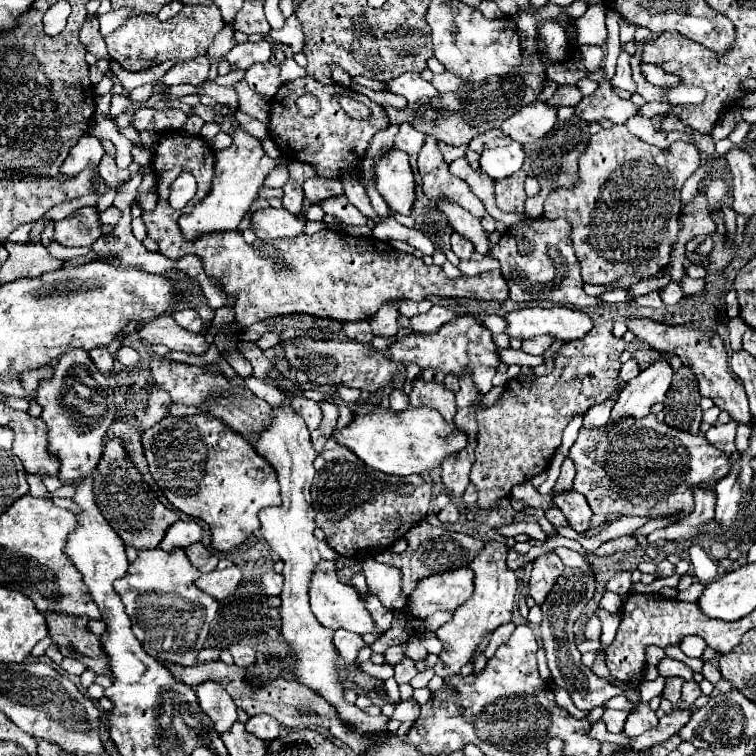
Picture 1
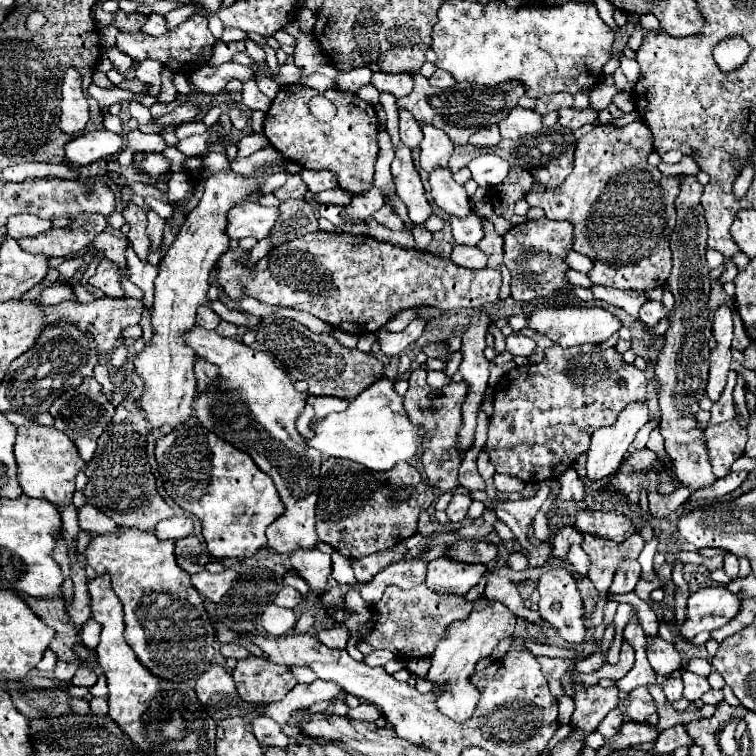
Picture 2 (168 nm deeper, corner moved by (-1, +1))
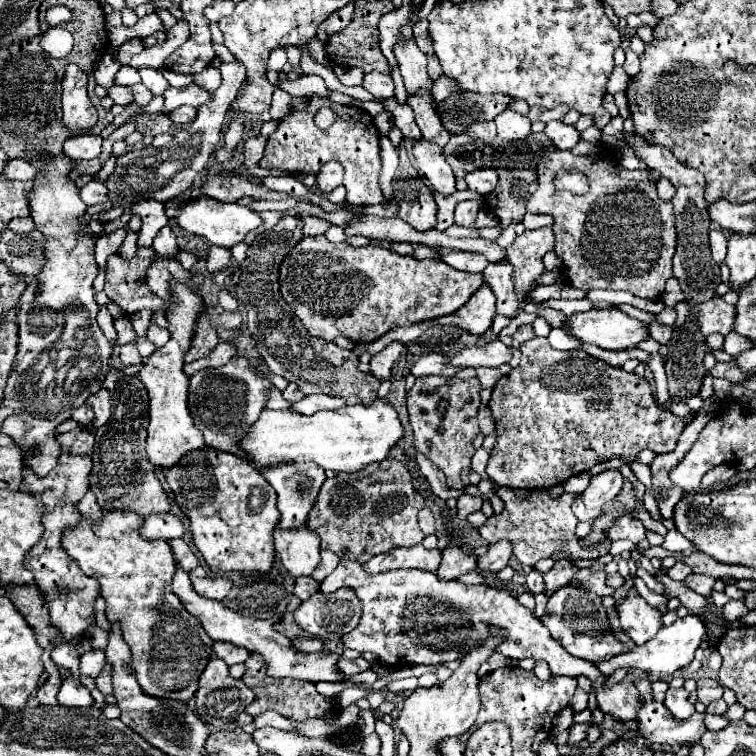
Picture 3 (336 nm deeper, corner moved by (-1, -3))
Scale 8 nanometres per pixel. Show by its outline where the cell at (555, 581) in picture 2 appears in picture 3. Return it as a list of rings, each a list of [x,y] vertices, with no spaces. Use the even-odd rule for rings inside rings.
[[[565,586],[563,590],[557,590],[549,598],[541,622],[551,630],[553,638],[557,642],[561,642],[561,646],[577,658],[601,662],[601,660],[609,660],[617,654],[623,654],[623,642],[619,642],[615,636],[609,636],[611,626],[607,620],[607,612],[601,604],[601,598],[593,592],[579,590],[573,586]]]

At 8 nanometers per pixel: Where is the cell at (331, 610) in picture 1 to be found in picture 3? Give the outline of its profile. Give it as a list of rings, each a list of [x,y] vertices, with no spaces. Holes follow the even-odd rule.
[[[277,524],[275,530],[273,530],[273,546],[275,546],[275,556],[279,556],[281,564],[295,578],[297,576],[309,576],[321,562],[321,558],[319,558],[319,536],[309,526],[281,528]]]

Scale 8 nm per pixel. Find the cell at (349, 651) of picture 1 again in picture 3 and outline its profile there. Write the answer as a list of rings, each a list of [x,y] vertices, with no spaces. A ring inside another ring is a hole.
[[[299,636],[299,638],[293,638],[293,648],[303,652],[303,654],[311,654],[311,652],[319,652],[323,650],[325,642],[321,640],[315,640],[315,638],[305,638],[305,636]]]

